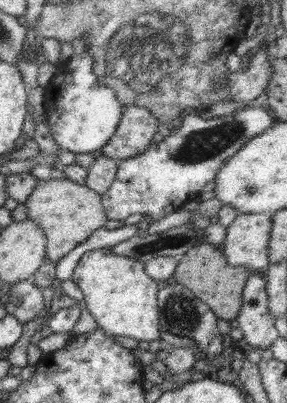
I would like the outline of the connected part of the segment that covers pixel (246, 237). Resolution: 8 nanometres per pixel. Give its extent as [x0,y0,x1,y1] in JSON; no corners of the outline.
[221,213,271,271]

